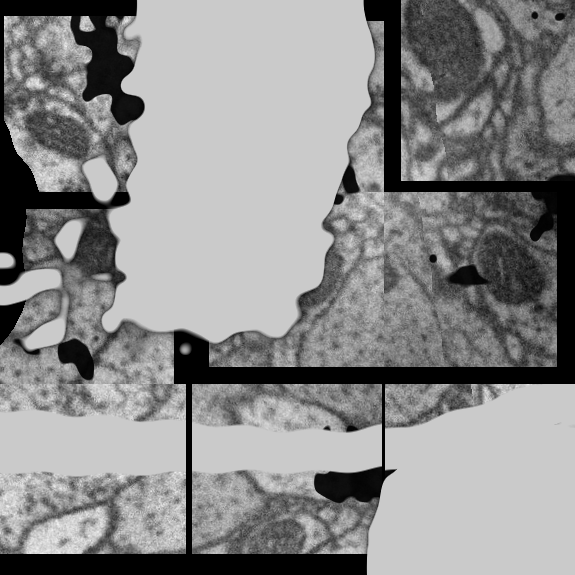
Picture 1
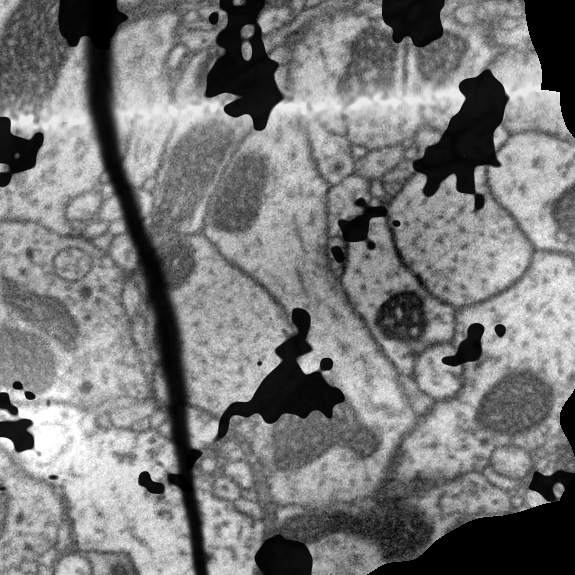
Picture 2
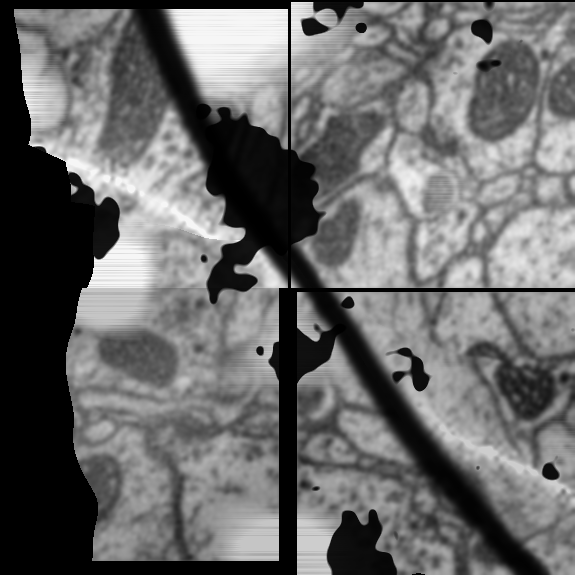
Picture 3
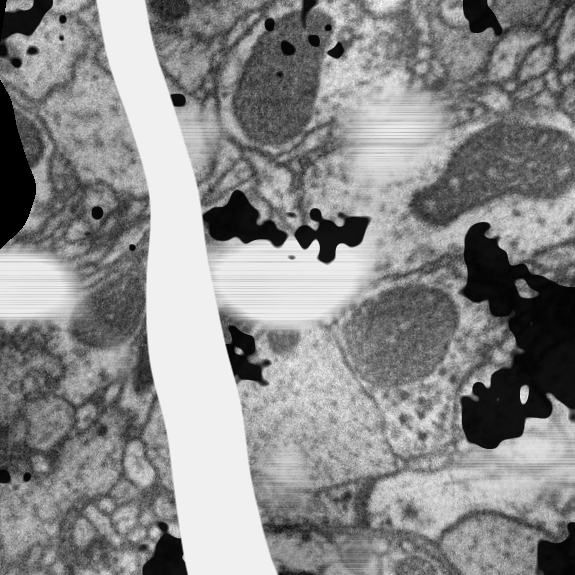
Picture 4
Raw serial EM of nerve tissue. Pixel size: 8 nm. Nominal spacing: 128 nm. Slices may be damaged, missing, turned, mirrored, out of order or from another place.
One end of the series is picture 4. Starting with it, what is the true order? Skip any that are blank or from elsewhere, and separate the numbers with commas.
4, 1, 3, 2

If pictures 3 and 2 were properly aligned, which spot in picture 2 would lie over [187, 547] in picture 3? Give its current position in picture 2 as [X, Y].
[73, 546]

